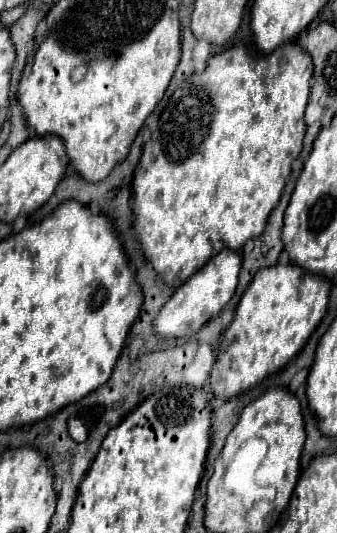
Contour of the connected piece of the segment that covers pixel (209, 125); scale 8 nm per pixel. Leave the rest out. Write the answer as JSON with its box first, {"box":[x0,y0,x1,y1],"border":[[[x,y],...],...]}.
{"box":[132,42,312,284],"border":[[[292,42],[276,48],[268,56],[262,56],[262,54],[252,56],[252,52],[244,44],[236,44],[234,48],[228,48],[226,52],[210,58],[208,68],[202,74],[194,74],[172,94],[172,98],[170,98],[170,102],[168,102],[168,106],[162,112],[160,122],[158,122],[160,136],[156,140],[148,140],[144,144],[144,152],[142,152],[142,158],[136,166],[134,184],[132,184],[132,188],[134,188],[134,196],[132,196],[134,232],[136,232],[136,238],[140,242],[140,250],[148,258],[152,268],[164,278],[166,284],[174,284],[176,276],[180,282],[186,282],[198,268],[202,268],[212,256],[216,256],[224,248],[240,252],[248,238],[256,238],[262,234],[272,208],[278,204],[278,200],[282,196],[282,188],[286,184],[286,178],[290,176],[292,162],[296,160],[296,156],[302,150],[302,138],[306,132],[304,108],[308,104],[310,80],[312,80],[312,58],[308,56],[308,52],[304,52],[302,48],[298,48]]]}

